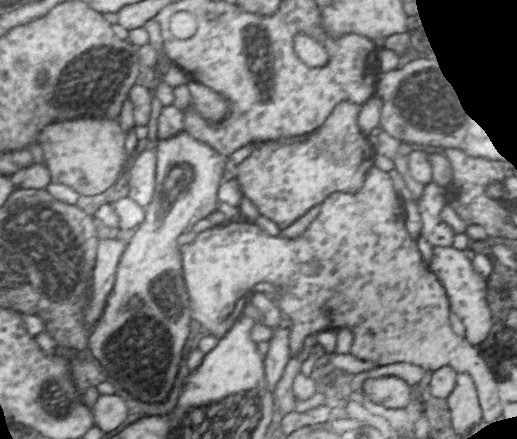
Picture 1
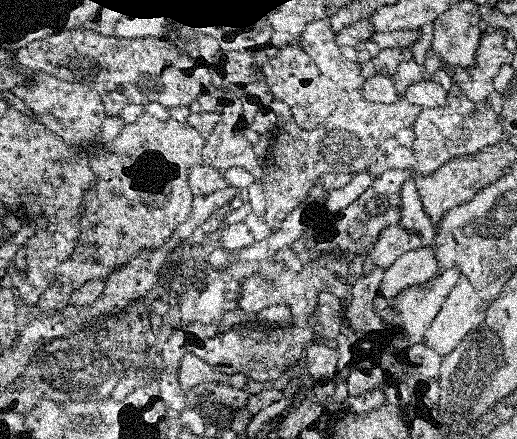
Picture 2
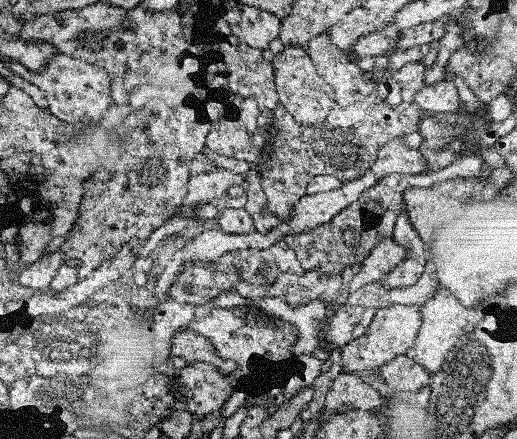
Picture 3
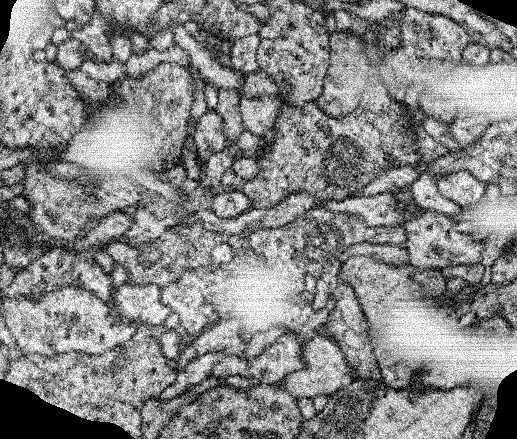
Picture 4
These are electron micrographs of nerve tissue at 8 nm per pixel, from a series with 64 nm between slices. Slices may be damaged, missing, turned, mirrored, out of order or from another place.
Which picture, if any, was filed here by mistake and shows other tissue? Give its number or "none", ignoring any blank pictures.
1

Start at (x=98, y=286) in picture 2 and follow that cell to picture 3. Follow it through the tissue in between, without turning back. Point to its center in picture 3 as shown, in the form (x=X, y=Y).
(x=67, y=276)

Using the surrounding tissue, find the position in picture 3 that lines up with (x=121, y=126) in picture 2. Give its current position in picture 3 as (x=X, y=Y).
(x=127, y=106)

